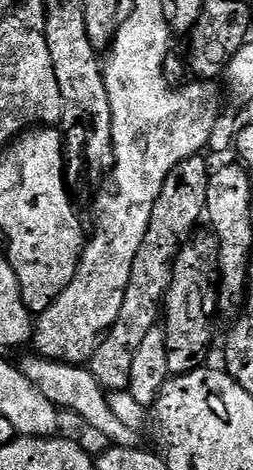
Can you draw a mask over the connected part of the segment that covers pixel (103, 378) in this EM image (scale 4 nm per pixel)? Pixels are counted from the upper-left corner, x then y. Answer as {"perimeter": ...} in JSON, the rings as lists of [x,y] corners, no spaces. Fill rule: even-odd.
{"perimeter":[[[201,154],[188,157],[180,161],[172,173],[168,173],[168,181],[164,181],[164,189],[160,189],[156,209],[152,209],[148,233],[144,233],[144,241],[140,241],[140,249],[136,249],[136,257],[132,260],[132,273],[128,276],[128,289],[124,289],[124,305],[120,305],[120,317],[116,317],[90,359],[89,369],[107,393],[129,388],[136,349],[140,349],[144,337],[151,329],[159,326],[168,285],[174,276],[174,260],[183,243],[193,236],[190,234],[193,233],[194,226],[201,219],[203,222],[206,215],[206,198],[212,171],[211,168],[206,168],[202,158]]]}

